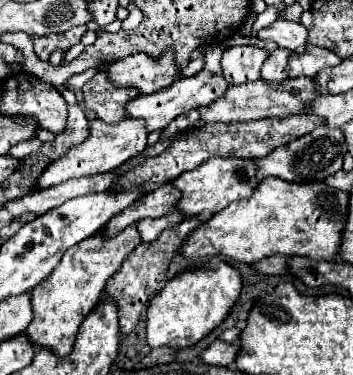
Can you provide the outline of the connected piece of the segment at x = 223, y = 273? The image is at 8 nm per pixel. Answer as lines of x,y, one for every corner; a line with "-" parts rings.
219,261
215,269
183,271
171,279
161,293
157,293
147,307
147,343
151,349
157,347
193,347
197,341
207,337
219,327
239,301
241,275
235,267

